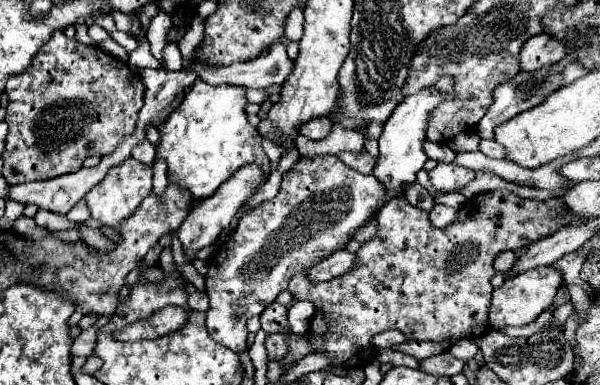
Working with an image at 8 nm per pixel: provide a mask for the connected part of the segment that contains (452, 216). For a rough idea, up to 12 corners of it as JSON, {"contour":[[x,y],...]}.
{"contour":[[436,204],[430,222],[448,228],[458,216],[456,208]]}

